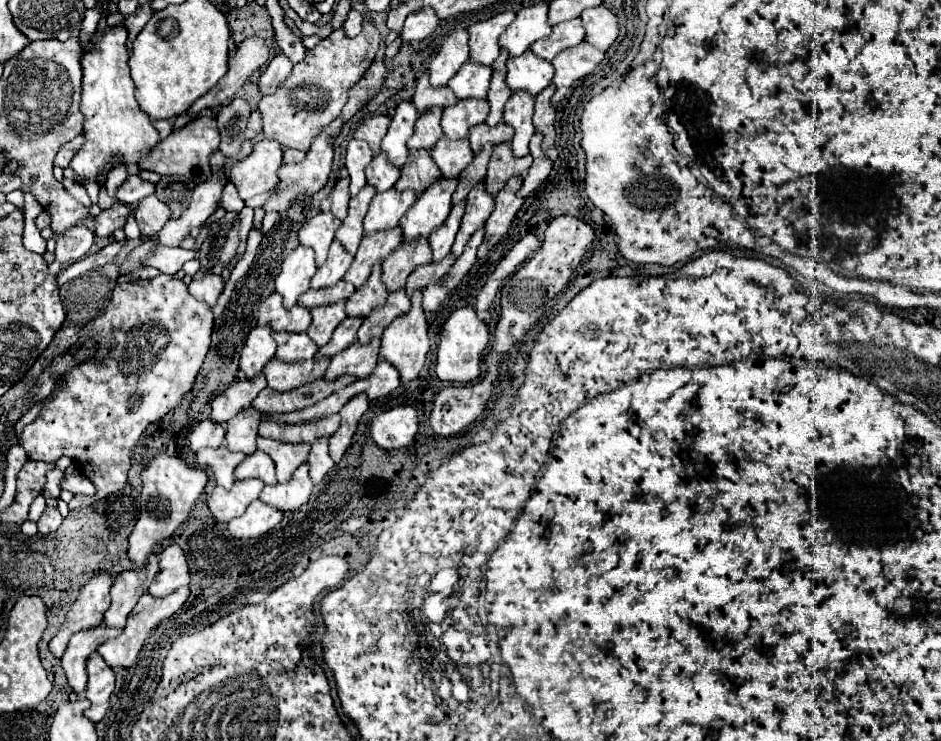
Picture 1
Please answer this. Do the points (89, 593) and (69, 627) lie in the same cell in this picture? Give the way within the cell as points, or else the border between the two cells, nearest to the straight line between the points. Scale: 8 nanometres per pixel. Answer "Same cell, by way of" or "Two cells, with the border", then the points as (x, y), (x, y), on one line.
Same cell, by way of (87, 615)

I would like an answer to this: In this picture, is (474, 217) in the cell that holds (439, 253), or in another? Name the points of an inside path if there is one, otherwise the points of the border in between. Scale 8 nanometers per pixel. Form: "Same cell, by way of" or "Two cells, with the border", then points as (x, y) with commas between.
Two cells, with the border (451, 252), (451, 248), (453, 242), (455, 241), (457, 232), (460, 230), (462, 217), (464, 216), (465, 208), (467, 205), (467, 198)

